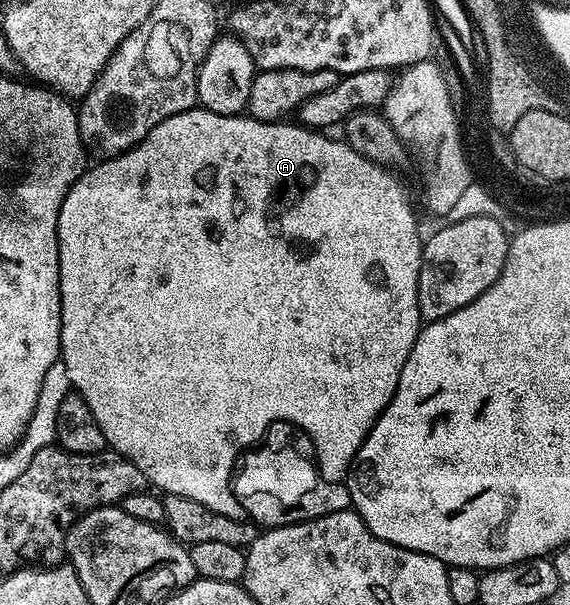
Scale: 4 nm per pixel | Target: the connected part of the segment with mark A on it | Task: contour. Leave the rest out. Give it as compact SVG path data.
M195 106L195 107L193 107L193 108L190 108L190 109L188 109L188 111L186 111L186 112L181 112L181 113L180 113L180 114L172 114L172 118L164 118L164 122L160 122L160 123L159 123L159 124L157 124L157 125L156 125L156 126L152 126L152 130L148 130L148 134L147 134L147 135L146 135L146 136L145 136L145 137L144 137L144 139L143 139L143 140L141 140L141 142L140 142L140 143L138 143L138 144L137 144L137 145L136 145L136 146L135 146L135 147L134 147L134 148L129 148L129 149L128 149L128 151L127 151L127 152L121 152L121 154L119 154L119 156L112 156L112 157L109 157L109 158L106 158L106 159L103 159L103 160L102 160L102 161L101 161L101 162L98 162L98 163L102 163L102 164L98 164L98 165L96 165L96 166L95 166L95 168L94 168L94 165L93 165L93 166L90 166L90 167L87 167L87 169L86 169L86 171L85 171L85 172L83 172L83 174L82 174L82 177L81 177L81 178L80 178L80 179L79 179L79 180L78 180L78 181L77 181L77 182L76 182L76 183L74 183L74 185L73 185L73 186L72 186L72 187L71 187L71 188L70 188L70 189L69 189L69 190L68 190L68 194L67 194L67 195L66 195L66 197L65 197L65 198L64 198L64 202L63 202L63 203L62 203L62 205L61 205L61 206L60 206L60 218L59 218L59 219L58 219L58 253L59 253L59 254L60 254L60 298L61 298L61 299L62 299L62 355L61 355L61 357L60 357L60 362L61 362L61 364L63 364L63 366L65 366L65 367L66 367L66 369L67 369L67 370L68 370L68 378L69 378L69 379L70 379L70 383L71 383L71 385L72 385L72 388L73 388L73 391L75 391L75 392L77 392L77 393L78 393L78 395L80 395L80 396L82 396L82 397L83 397L83 398L84 398L84 402L88 402L88 410L92 410L92 418L96 418L96 426L100 426L100 434L104 434L104 438L105 438L105 439L106 439L106 443L107 443L107 445L109 445L109 447L110 447L110 448L111 448L111 449L113 449L113 451L115 451L115 452L117 452L117 453L118 453L118 455L120 455L120 456L125 456L125 457L126 457L126 460L127 460L127 461L128 461L128 462L132 462L132 463L133 463L133 464L134 464L134 465L135 465L135 466L136 466L136 470L140 470L140 474L144 474L144 475L145 475L145 476L146 476L146 478L147 478L147 481L149 481L149 483L150 483L150 484L151 484L151 485L153 485L153 484L155 484L155 486L154 486L154 485L153 485L153 487L154 487L154 488L155 488L155 489L157 489L157 491L158 491L158 492L159 492L159 493L162 493L162 494L169 494L169 495L172 495L172 496L183 496L183 497L184 497L184 498L192 498L192 502L200 502L200 506L208 506L208 510L216 510L216 514L224 514L224 518L236 518L236 519L237 519L237 520L244 520L244 519L247 519L247 515L246 515L246 511L245 511L245 510L244 510L244 506L240 506L240 502L239 502L239 501L238 501L238 499L237 499L237 498L236 498L236 494L235 494L235 493L234 493L234 486L233 486L233 483L232 483L232 477L233 477L233 475L234 475L234 473L235 473L235 471L236 471L236 465L237 465L237 464L238 464L238 463L239 463L239 460L240 460L240 457L241 457L241 456L242 456L242 455L243 455L243 453L245 453L245 452L246 452L246 451L247 451L247 450L249 450L249 449L251 449L251 448L253 448L253 447L254 447L254 445L255 445L255 444L257 444L257 443L258 443L258 441L259 441L259 440L261 440L261 439L262 439L262 436L263 436L263 435L264 435L264 434L265 434L265 432L266 432L266 431L267 431L267 430L268 430L268 426L272 426L272 425L273 425L273 424L275 424L275 423L276 423L276 421L277 421L277 420L286 420L286 421L287 421L287 422L289 422L289 423L290 423L290 424L294 424L294 425L296 425L296 427L298 427L298 428L299 428L299 429L300 429L300 430L304 430L304 431L305 431L305 432L306 432L306 433L307 433L307 434L308 434L308 438L309 438L309 439L310 439L310 441L311 441L311 442L312 442L312 446L313 446L313 447L314 447L314 458L315 458L315 461L316 461L316 463L317 463L317 466L318 466L318 472L319 472L319 474L320 474L320 475L321 475L321 476L322 476L322 477L323 477L323 478L324 478L324 479L326 479L326 480L327 480L327 481L328 481L328 482L336 482L336 483L337 483L337 484L340 484L340 483L343 483L343 481L345 481L345 480L346 480L346 479L347 479L347 477L349 477L349 474L350 474L350 468L351 468L351 466L353 466L353 465L354 465L354 459L355 459L355 458L356 458L356 454L357 454L357 453L358 453L358 451L359 451L359 450L360 450L360 446L361 446L361 445L362 445L362 443L363 443L363 442L364 442L364 441L365 441L365 440L366 440L366 439L367 439L367 438L368 438L368 434L369 434L369 433L370 433L370 431L371 431L371 430L372 430L372 426L373 426L373 425L374 425L374 424L375 424L375 423L376 423L376 421L378 421L378 419L379 419L379 418L380 418L380 414L381 414L381 413L382 413L382 411L383 411L383 410L385 410L385 409L386 409L386 407L387 407L387 406L388 406L388 405L390 405L390 403L391 403L391 402L392 402L392 394L396 394L396 386L397 386L397 385L398 385L398 381L399 381L399 380L400 380L400 370L401 370L401 369L402 369L402 367L403 367L403 366L404 366L404 362L408 362L408 354L412 354L412 346L413 346L413 345L414 345L414 343L415 343L415 342L416 342L416 338L417 338L417 337L418 337L418 334L419 334L419 332L421 332L421 331L422 331L422 329L423 329L423 327L424 327L424 321L423 321L423 319L422 319L422 315L421 315L421 314L420 314L420 306L419 306L419 305L418 305L418 279L419 279L419 278L420 278L420 266L421 266L421 265L422 265L422 245L423 245L423 243L424 243L424 240L423 240L423 237L422 237L422 236L421 236L421 235L420 235L420 236L419 236L419 237L418 237L418 220L417 220L417 218L416 218L416 217L414 217L414 214L413 214L413 212L412 212L412 211L411 211L411 210L410 210L410 206L409 206L409 204L408 204L408 203L407 203L407 202L406 202L406 194L405 194L405 192L404 192L404 191L403 191L403 190L402 190L402 189L401 189L401 188L400 188L400 187L399 187L399 186L398 186L398 182L397 182L397 180L396 180L396 179L395 179L395 178L394 178L394 177L393 177L393 176L392 176L392 175L394 175L394 174L393 174L393 173L392 173L392 172L391 172L391 171L388 171L388 170L387 170L387 169L385 169L385 168L383 168L383 167L382 167L382 165L380 165L380 164L374 164L374 163L373 163L373 162L371 162L371 161L370 161L370 160L369 160L369 159L368 159L368 158L364 158L364 157L363 157L363 156L362 156L362 155L360 155L360 154L359 154L359 153L358 153L358 151L356 151L356 150L355 150L355 149L354 149L354 148L353 148L353 146L351 146L351 144L347 144L347 143L346 143L346 141L345 141L345 139L342 139L342 138L338 138L338 140L333 140L333 138L332 138L332 137L330 137L330 134L323 134L323 133L322 133L322 132L321 132L321 131L318 131L318 130L315 130L315 129L313 129L313 128L307 128L307 127L305 127L305 126L303 126L303 125L302 125L302 124L301 124L301 123L298 123L298 122L295 122L295 124L290 124L290 123L291 123L291 122L271 122L271 121L268 121L268 120L256 120L256 119L254 119L254 117L253 117L253 116L251 116L251 115L249 115L249 114L239 114L239 115L237 115L237 116L225 116L225 115L224 115L224 114L216 114L216 113L215 113L215 112L210 112L210 111L208 111L208 109L206 109L206 108L203 108L203 107L201 107L201 106Z

